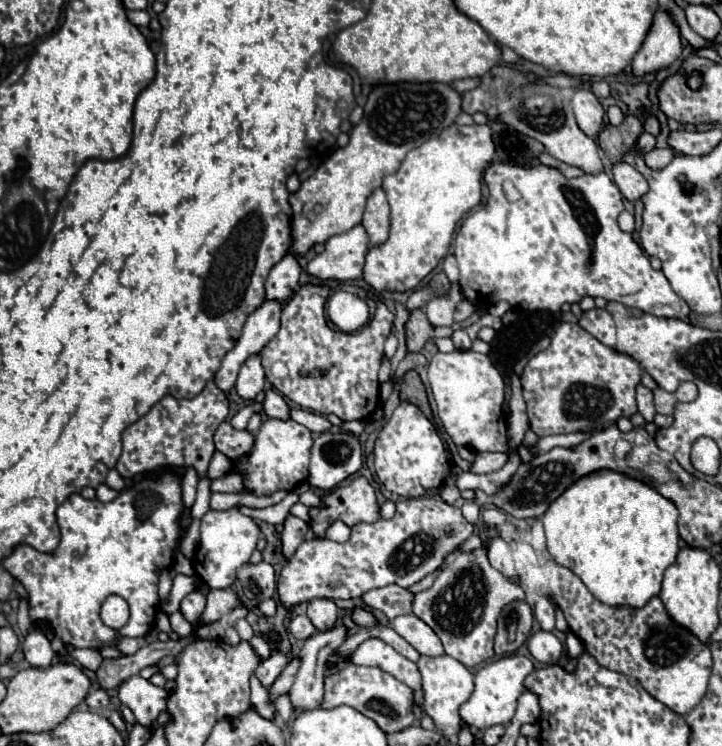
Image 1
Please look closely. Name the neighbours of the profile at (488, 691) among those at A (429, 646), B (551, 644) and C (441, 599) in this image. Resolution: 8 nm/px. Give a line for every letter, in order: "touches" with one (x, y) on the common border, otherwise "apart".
A: apart
B: touches (531, 657)
C: touches (485, 662)

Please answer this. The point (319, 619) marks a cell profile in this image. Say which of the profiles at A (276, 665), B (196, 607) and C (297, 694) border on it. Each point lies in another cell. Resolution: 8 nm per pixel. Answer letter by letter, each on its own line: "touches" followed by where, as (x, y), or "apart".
A: apart
B: apart
C: touches (327, 629)

